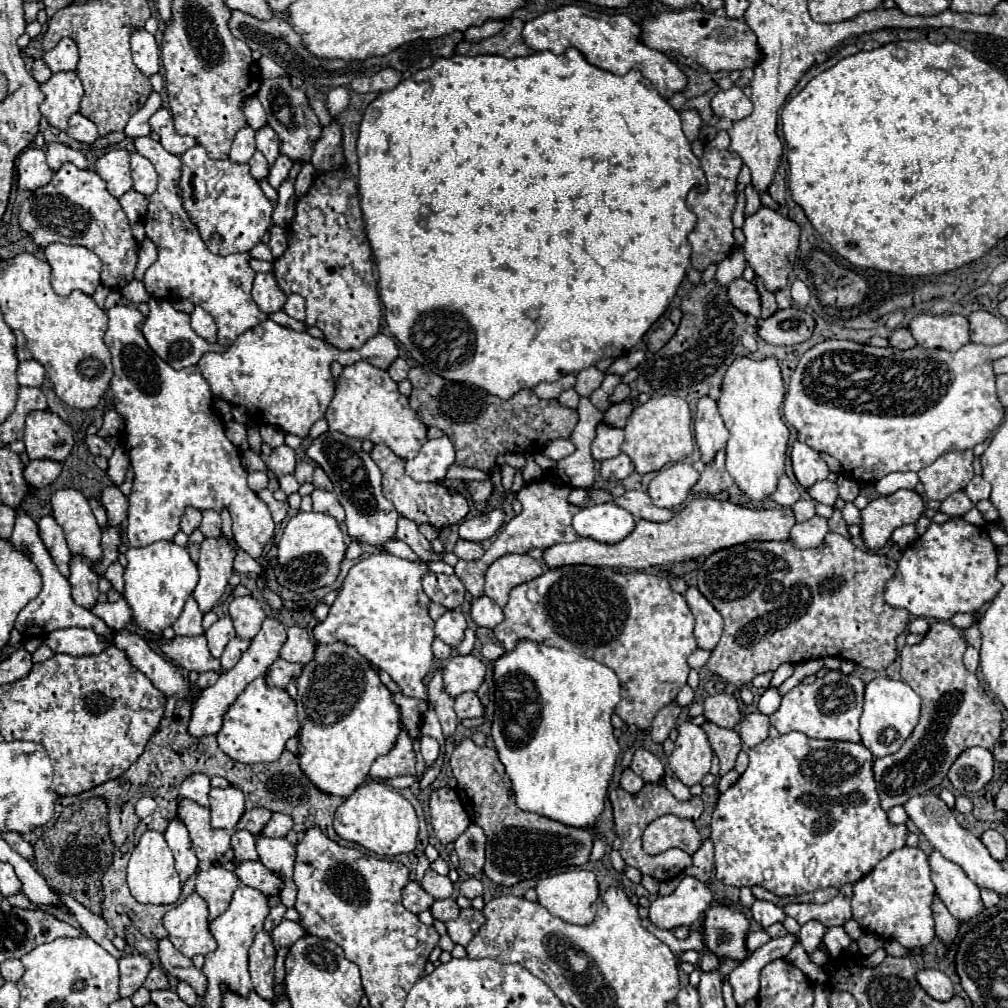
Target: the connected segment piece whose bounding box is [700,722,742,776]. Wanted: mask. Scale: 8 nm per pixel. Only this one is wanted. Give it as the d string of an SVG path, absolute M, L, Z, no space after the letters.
M704 722L700 728L706 732L712 750L720 758L720 776L724 776L728 770L734 768L736 754L742 750L742 740L736 730L718 728L712 722Z

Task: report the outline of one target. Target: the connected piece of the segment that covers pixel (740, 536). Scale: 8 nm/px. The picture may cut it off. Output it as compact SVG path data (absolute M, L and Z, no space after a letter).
M696 498L684 510L676 512L676 516L668 522L658 524L650 520L638 520L634 532L618 544L600 544L590 538L578 538L572 544L556 544L544 550L544 562L548 568L564 564L590 564L590 566L644 570L650 566L664 566L672 562L708 556L712 554L712 550L722 550L728 546L736 546L740 542L788 540L794 524L796 520L790 508L750 510L714 498Z

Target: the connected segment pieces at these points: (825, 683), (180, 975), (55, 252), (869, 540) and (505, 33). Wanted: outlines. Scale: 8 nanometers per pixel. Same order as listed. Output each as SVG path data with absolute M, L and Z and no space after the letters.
M832 670L826 676L816 678L816 682L812 684L798 684L788 694L784 694L780 708L770 716L770 724L780 734L796 730L806 734L808 738L860 742L858 718L862 714L862 702L864 682L852 674L846 676L838 670Z
M162 938L158 942L158 956L160 956L160 964L164 968L166 974L178 978L178 980L184 980L188 982L194 992L198 996L204 996L204 990L206 990L206 978L202 974L202 970L194 968L192 960L188 960L186 956L182 956L168 938Z
M52 244L52 246L44 248L44 254L46 254L46 260L48 260L50 268L52 268L52 288L54 288L56 294L66 296L72 290L80 290L80 292L92 296L94 290L100 286L100 268L102 268L102 262L100 262L100 258L92 250L88 250L84 246Z
M898 490L890 496L872 500L862 510L862 538L870 550L882 548L892 530L902 524L914 524L926 510L924 498L916 490Z
M510 18L506 28L500 34L486 38L484 42L478 42L478 44L460 42L456 52L466 54L466 56L476 56L476 54L500 54L500 56L506 56L506 58L530 56L530 54L534 54L534 50L524 44L522 28L524 28L524 20Z

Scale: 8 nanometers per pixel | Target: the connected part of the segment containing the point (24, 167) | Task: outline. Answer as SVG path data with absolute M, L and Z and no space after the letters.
M26 148L18 156L18 188L36 190L52 180L52 170L46 164L46 154L42 148Z

